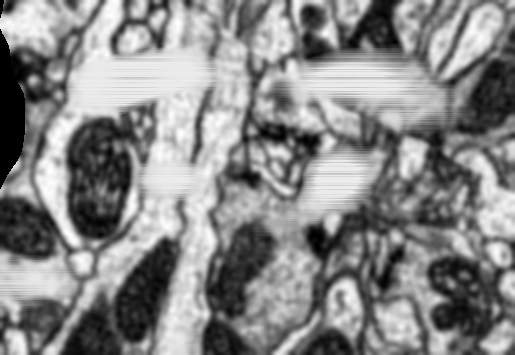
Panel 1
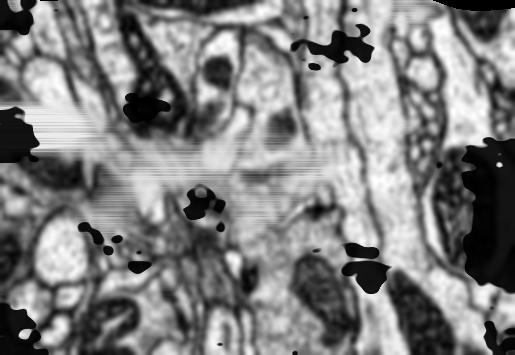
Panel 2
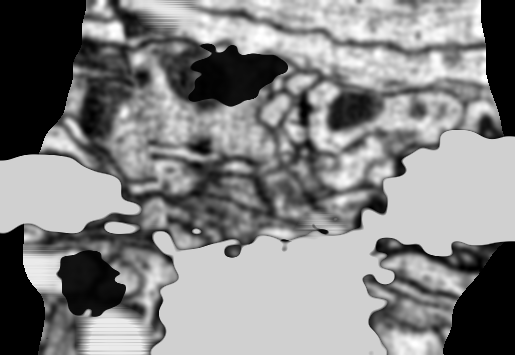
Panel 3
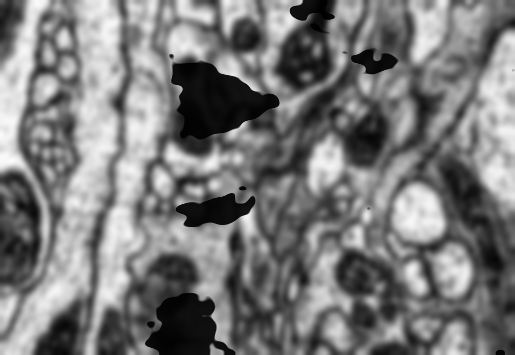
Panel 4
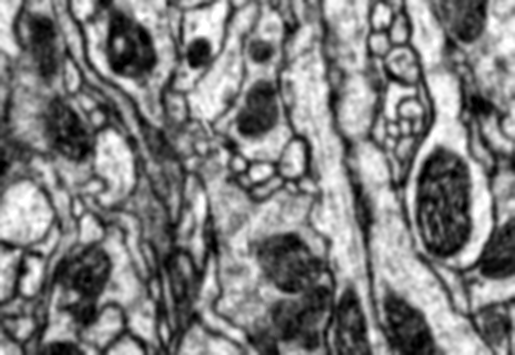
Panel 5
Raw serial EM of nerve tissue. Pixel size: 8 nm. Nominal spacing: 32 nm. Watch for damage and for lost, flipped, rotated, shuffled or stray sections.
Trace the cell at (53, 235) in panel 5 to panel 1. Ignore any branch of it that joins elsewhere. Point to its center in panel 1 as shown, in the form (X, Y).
(501, 255)

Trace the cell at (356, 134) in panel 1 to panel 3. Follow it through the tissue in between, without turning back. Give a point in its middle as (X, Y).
(351, 166)

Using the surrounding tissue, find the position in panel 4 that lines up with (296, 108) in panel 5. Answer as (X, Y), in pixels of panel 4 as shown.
(154, 128)

